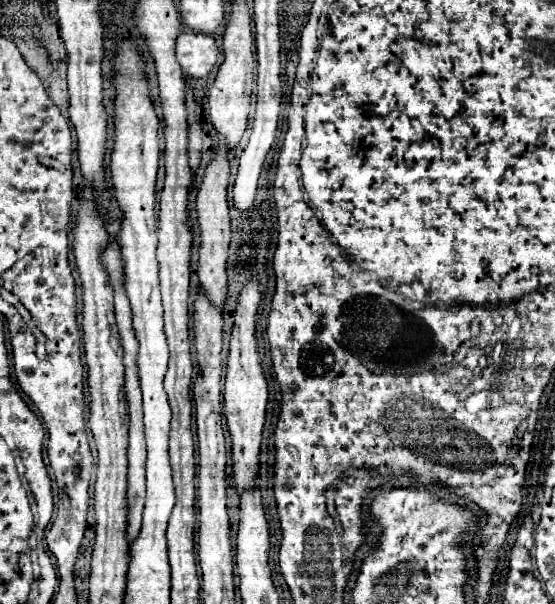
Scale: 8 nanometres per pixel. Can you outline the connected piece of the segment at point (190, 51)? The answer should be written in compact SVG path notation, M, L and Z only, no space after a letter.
M182 32L176 38L176 60L192 78L208 76L218 62L218 44L204 32Z

